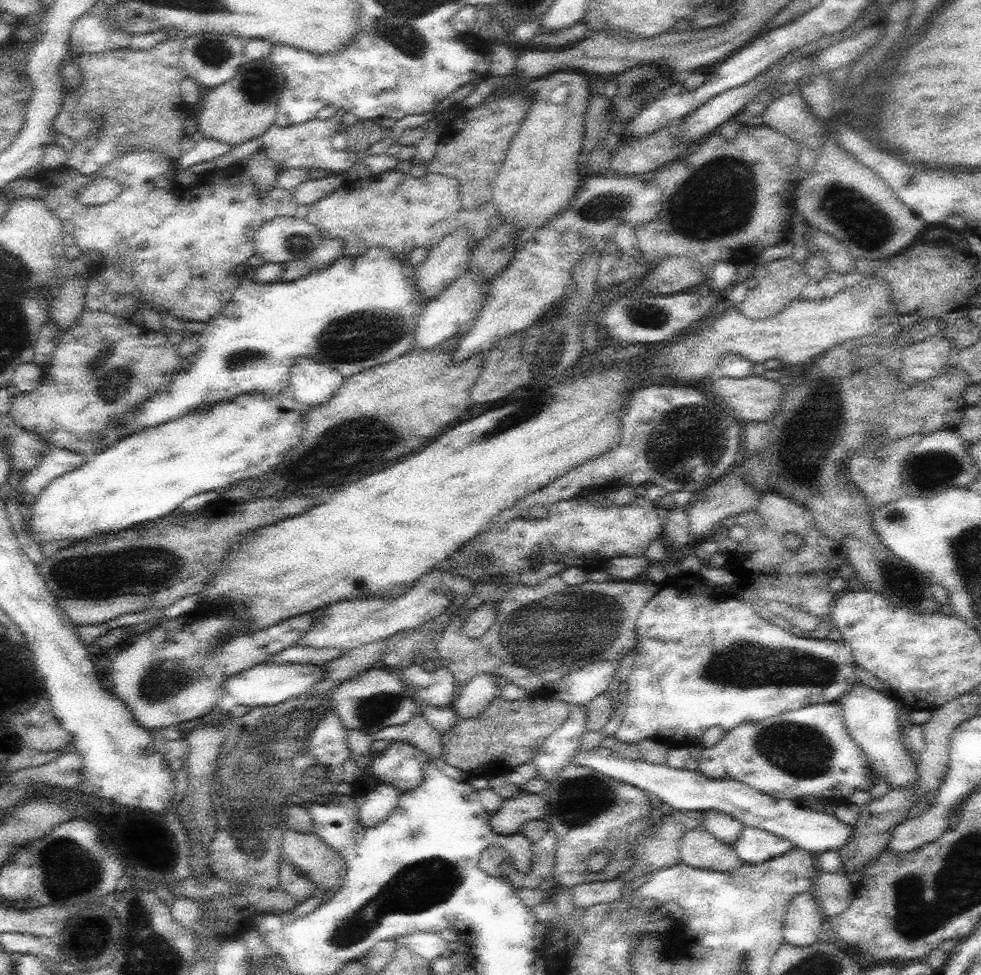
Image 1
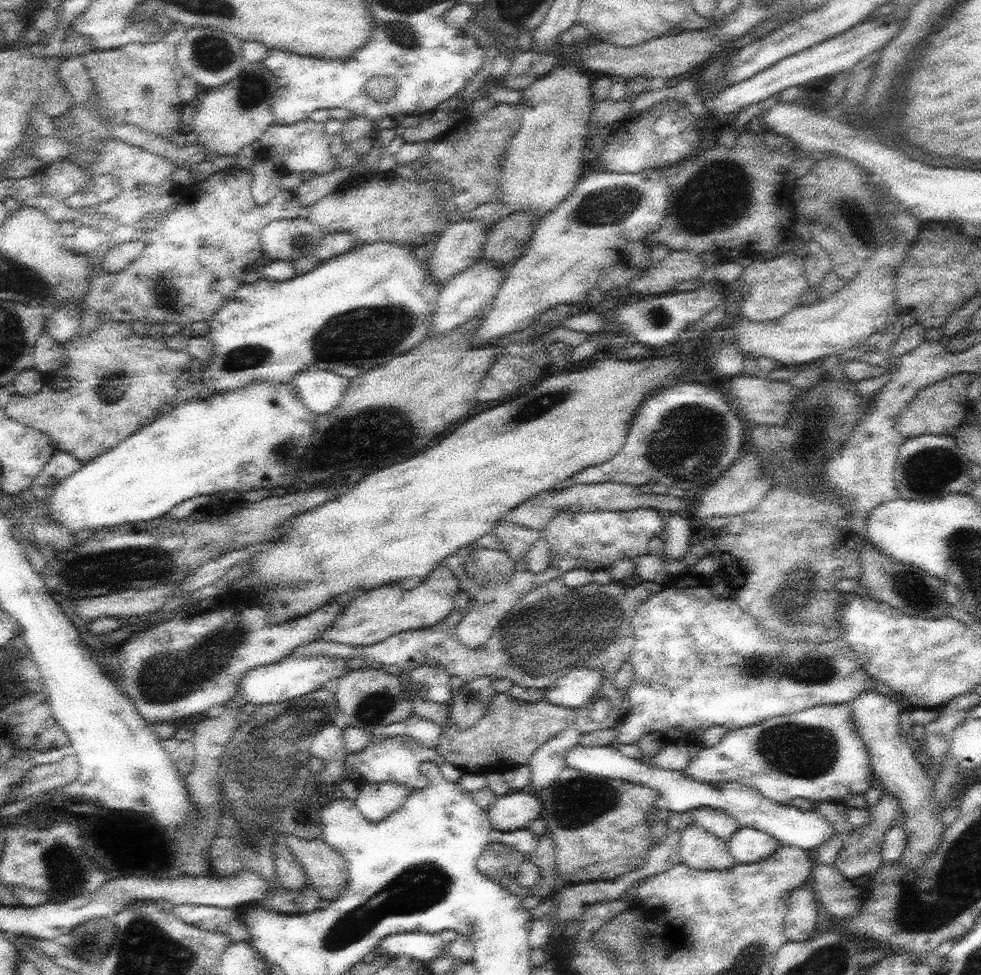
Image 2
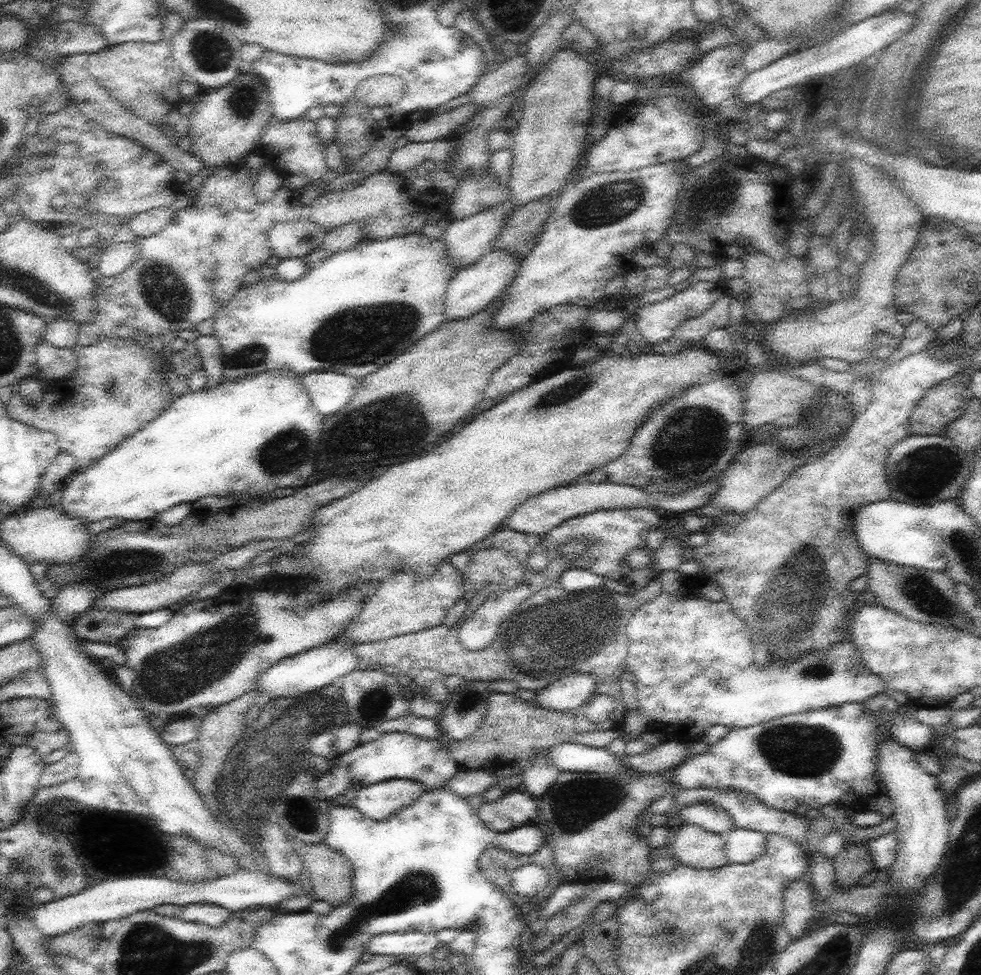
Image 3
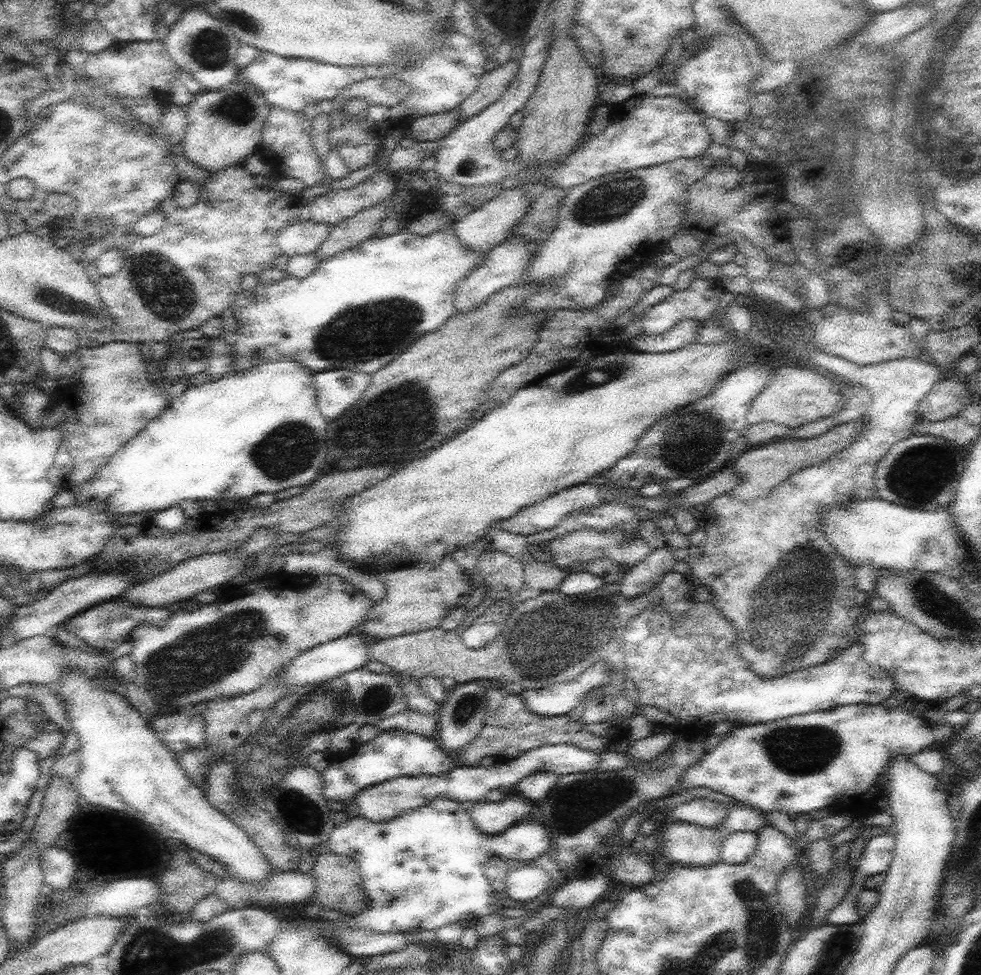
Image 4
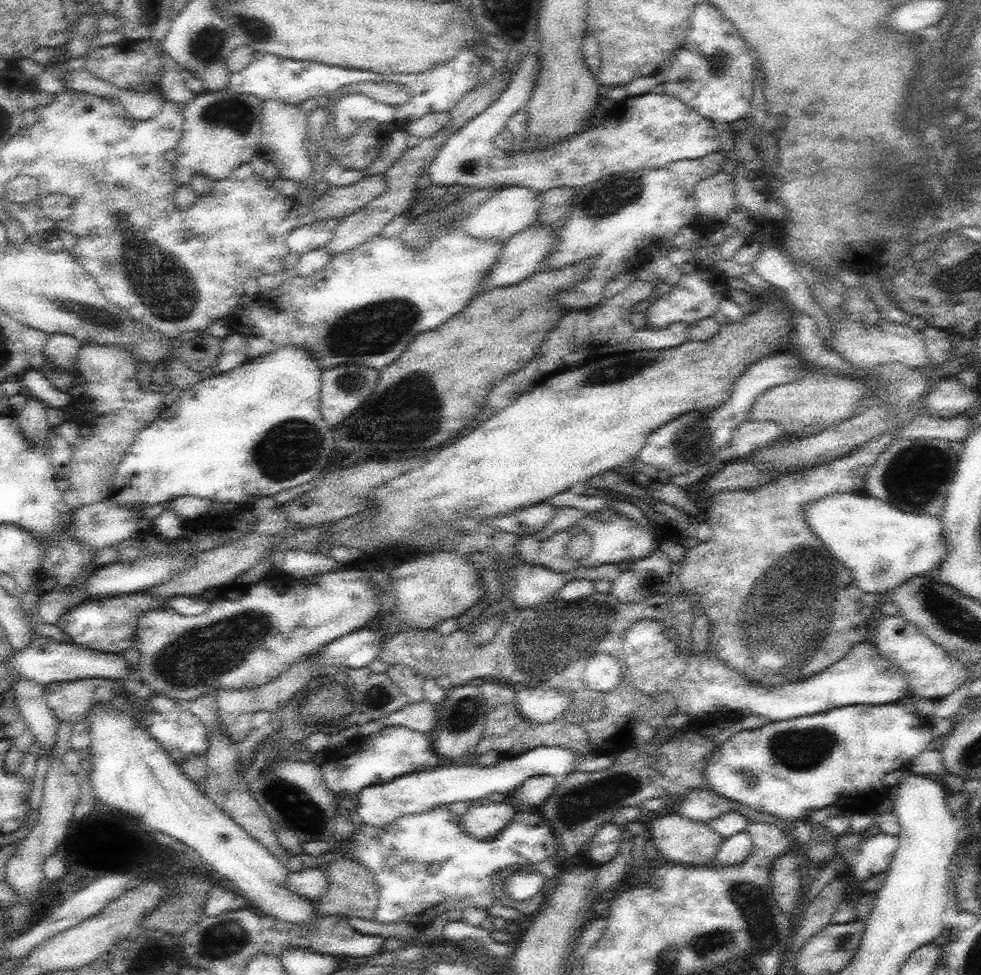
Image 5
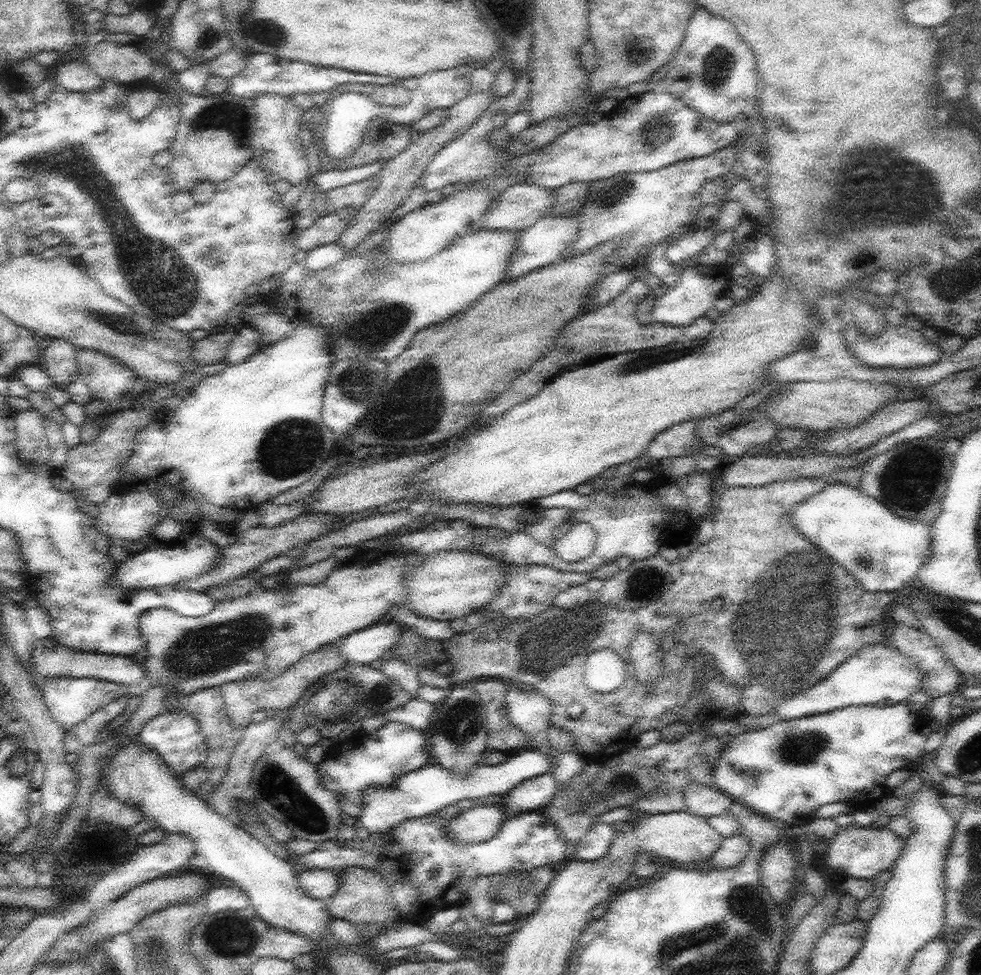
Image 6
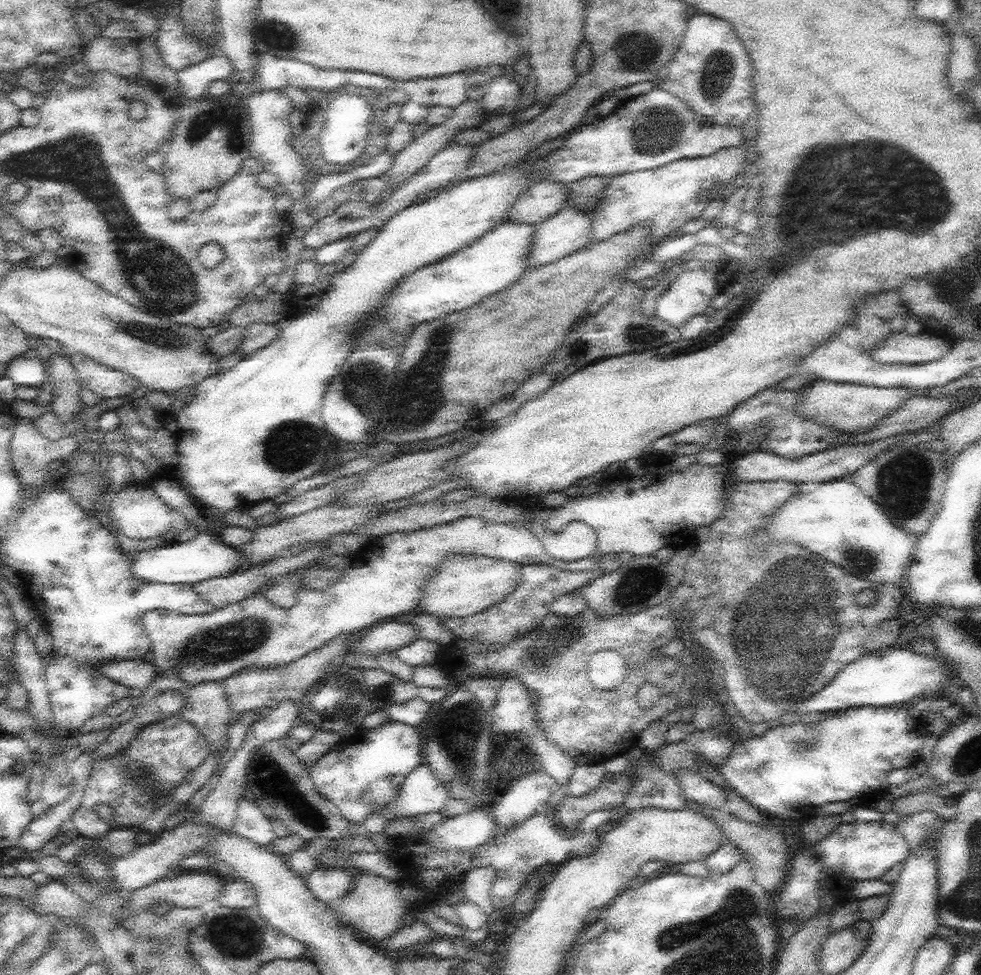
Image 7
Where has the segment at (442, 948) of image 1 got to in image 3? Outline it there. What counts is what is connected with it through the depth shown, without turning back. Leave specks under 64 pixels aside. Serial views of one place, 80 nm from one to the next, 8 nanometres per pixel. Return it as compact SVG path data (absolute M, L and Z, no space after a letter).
M409 932L379 934L368 941L367 950L373 955L418 955L433 954L440 944L437 933Z

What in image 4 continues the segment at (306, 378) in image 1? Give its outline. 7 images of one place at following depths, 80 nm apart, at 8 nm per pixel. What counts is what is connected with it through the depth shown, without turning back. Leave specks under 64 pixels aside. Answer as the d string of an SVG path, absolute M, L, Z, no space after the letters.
M326 370L312 374L317 405L327 421L344 414L369 389L372 376L352 370Z

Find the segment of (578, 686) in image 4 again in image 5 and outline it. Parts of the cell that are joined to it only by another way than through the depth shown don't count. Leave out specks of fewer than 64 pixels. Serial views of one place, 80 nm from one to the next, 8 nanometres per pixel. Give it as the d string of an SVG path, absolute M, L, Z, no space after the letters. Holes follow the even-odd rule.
M598 653L589 660L584 679L588 688L606 693L619 685L621 672L620 662L615 656ZM526 687L516 692L520 715L530 725L544 725L558 719L572 699L571 694L560 688Z

